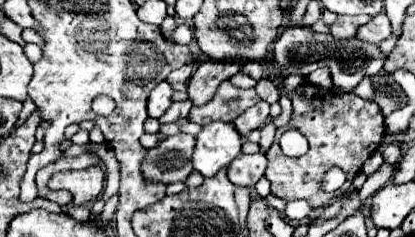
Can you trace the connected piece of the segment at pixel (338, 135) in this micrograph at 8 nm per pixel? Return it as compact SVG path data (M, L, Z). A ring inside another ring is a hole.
M298 86L292 94L292 118L284 128L276 130L274 144L268 148L266 158L268 158L268 168L266 168L266 178L272 182L272 192L282 198L282 200L298 200L304 198L308 200L314 208L318 206L328 206L334 196L342 196L350 190L354 176L360 172L364 160L378 148L384 136L384 118L380 112L380 106L372 100L364 100L356 94L344 94L338 96L332 90L324 90L318 86ZM286 130L298 130L306 136L310 150L300 156L300 158L290 158L284 156L278 138ZM338 166L346 174L345 183L335 192L325 192L322 190L322 176L326 174L328 168Z

